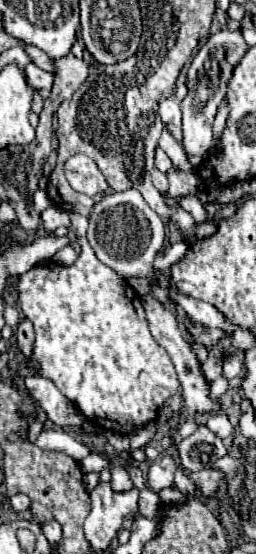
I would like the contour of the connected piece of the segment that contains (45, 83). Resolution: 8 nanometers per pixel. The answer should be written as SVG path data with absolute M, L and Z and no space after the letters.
M28 64L28 66L24 68L24 74L26 74L26 78L28 78L28 82L30 82L30 86L32 86L34 90L40 90L40 88L50 90L52 84L54 84L54 76L52 76L50 72L40 70L40 68L34 66L34 64Z

